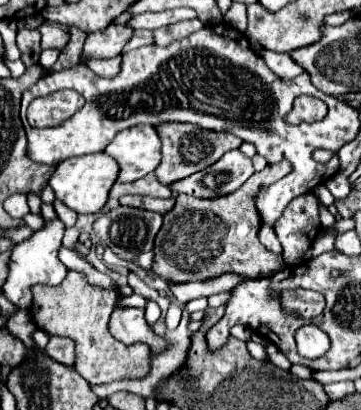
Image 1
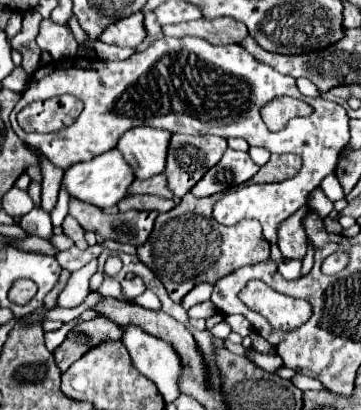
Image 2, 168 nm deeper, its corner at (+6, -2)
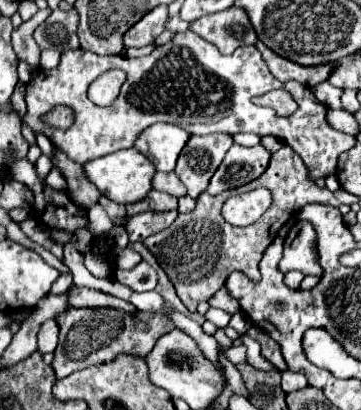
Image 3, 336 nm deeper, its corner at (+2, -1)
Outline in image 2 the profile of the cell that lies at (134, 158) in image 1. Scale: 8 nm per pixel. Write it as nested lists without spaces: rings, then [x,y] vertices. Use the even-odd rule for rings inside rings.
[[[135,127],[119,139],[117,149],[133,167],[137,179],[147,179],[165,171],[169,139],[171,133],[165,129]]]

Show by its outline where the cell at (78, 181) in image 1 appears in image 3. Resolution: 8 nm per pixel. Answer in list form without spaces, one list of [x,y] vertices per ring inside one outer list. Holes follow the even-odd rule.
[[[127,148],[127,150],[119,150],[113,154],[107,154],[103,158],[91,160],[87,164],[83,164],[85,168],[85,176],[91,184],[95,184],[99,188],[101,194],[105,194],[109,200],[117,202],[117,204],[133,204],[139,202],[147,196],[147,192],[151,190],[151,178],[155,174],[153,164],[139,154],[135,148]]]

